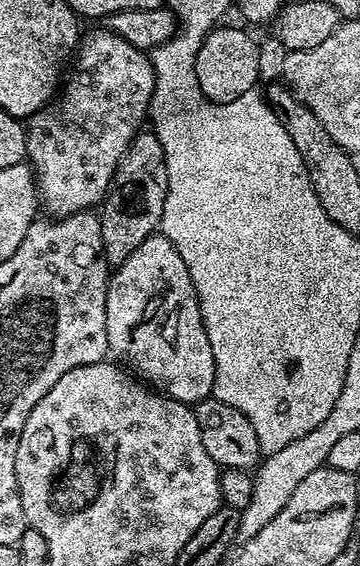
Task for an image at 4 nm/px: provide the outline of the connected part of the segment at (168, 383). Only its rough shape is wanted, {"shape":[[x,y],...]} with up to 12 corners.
{"shape":[[145,239],[110,274],[107,347],[148,386],[214,394],[185,259]]}

